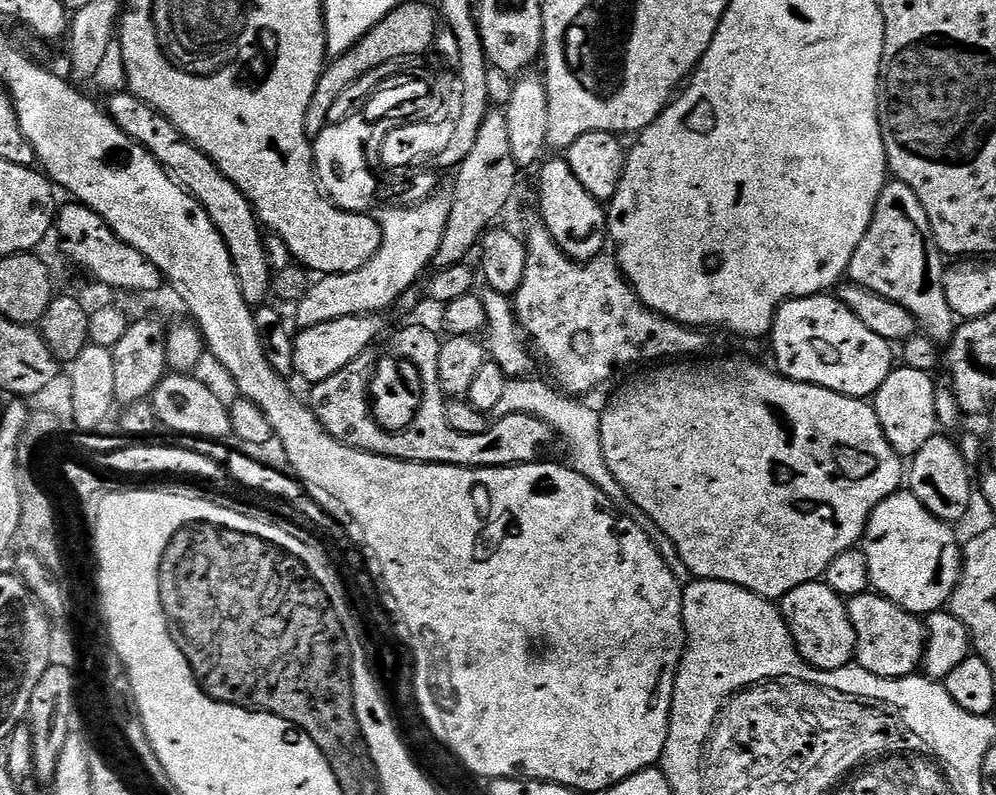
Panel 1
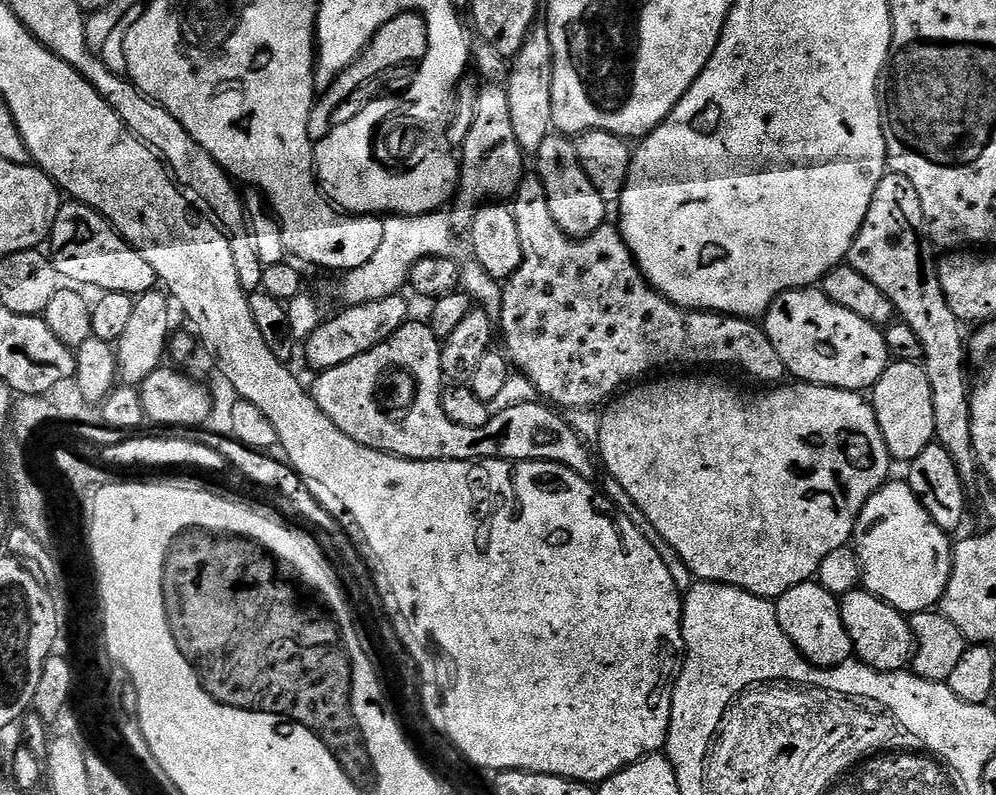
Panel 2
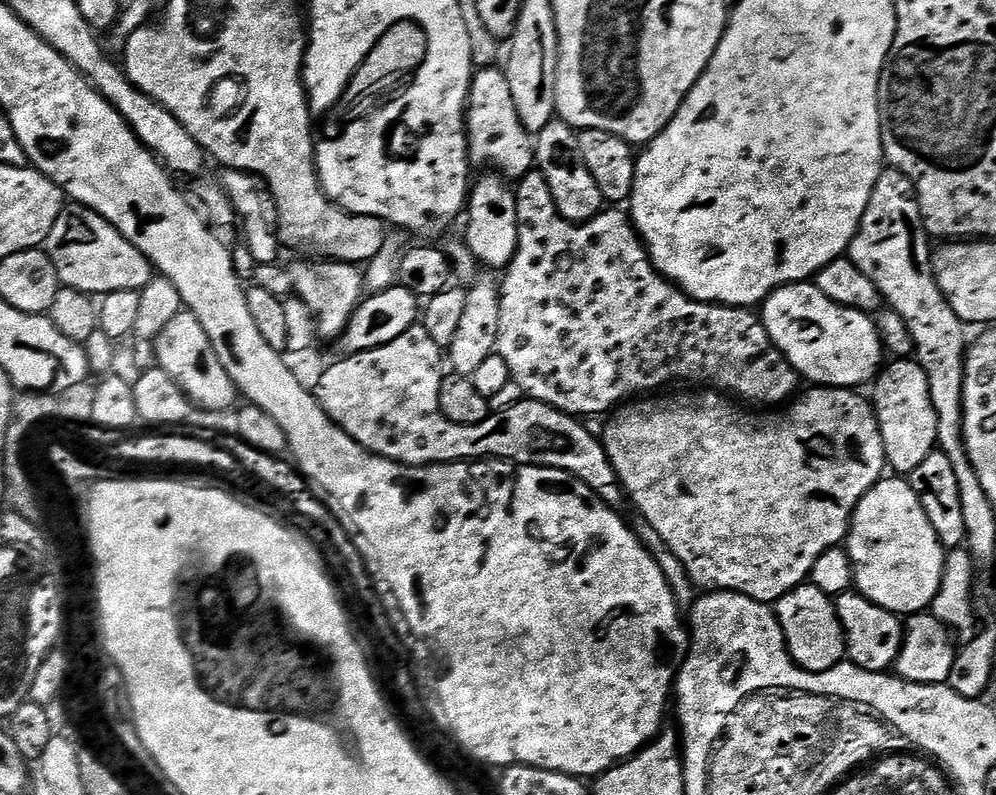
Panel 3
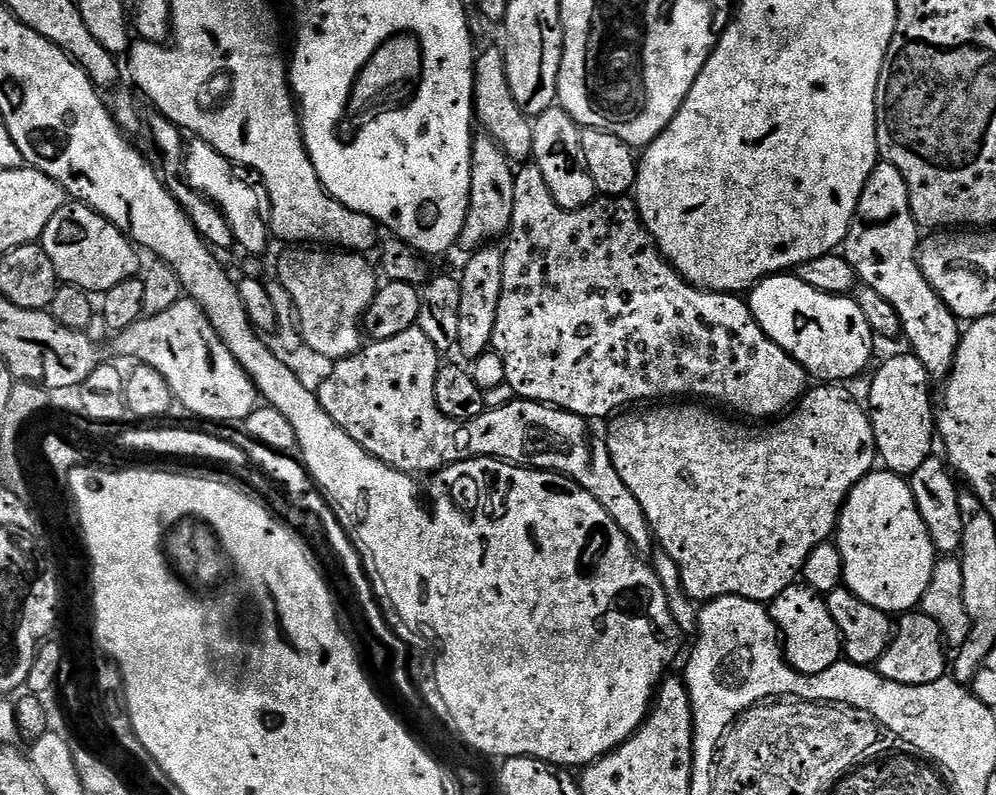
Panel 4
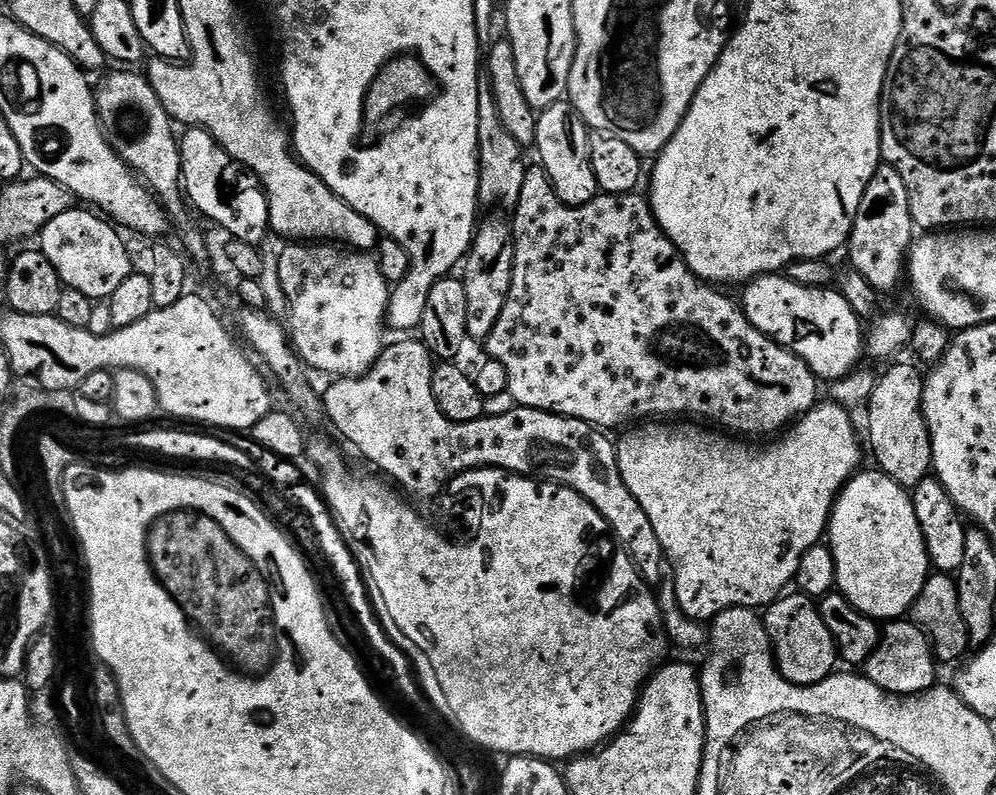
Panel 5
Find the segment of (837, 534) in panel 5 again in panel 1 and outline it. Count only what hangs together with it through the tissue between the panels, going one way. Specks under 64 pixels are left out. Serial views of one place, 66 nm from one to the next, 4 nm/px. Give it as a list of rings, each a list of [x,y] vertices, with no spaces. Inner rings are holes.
[[[901,490],[886,498],[870,514],[868,524],[864,527],[862,551],[866,554],[866,562],[870,566],[871,587],[890,602],[913,614],[939,612],[952,599],[952,592],[960,581],[960,565],[962,563],[962,545],[955,538],[953,529],[939,520],[918,498],[907,490]]]

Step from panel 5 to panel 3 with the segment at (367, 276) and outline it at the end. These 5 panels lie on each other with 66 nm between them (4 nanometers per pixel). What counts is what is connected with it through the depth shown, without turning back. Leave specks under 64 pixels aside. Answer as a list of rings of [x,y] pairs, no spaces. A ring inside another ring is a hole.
[[[300,258],[296,265],[291,265],[292,290],[294,296],[301,300],[308,308],[315,320],[317,333],[321,337],[339,337],[354,314],[354,310],[360,305],[360,301],[365,299],[365,273],[357,265],[343,264],[337,260],[322,260],[319,258]]]

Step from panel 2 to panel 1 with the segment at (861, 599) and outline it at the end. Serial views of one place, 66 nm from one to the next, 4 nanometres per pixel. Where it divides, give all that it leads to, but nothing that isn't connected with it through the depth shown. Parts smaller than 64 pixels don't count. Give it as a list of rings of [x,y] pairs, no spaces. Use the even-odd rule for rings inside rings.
[[[872,590],[851,597],[847,606],[856,635],[855,663],[882,678],[911,676],[923,665],[926,624],[919,615],[907,612]]]

